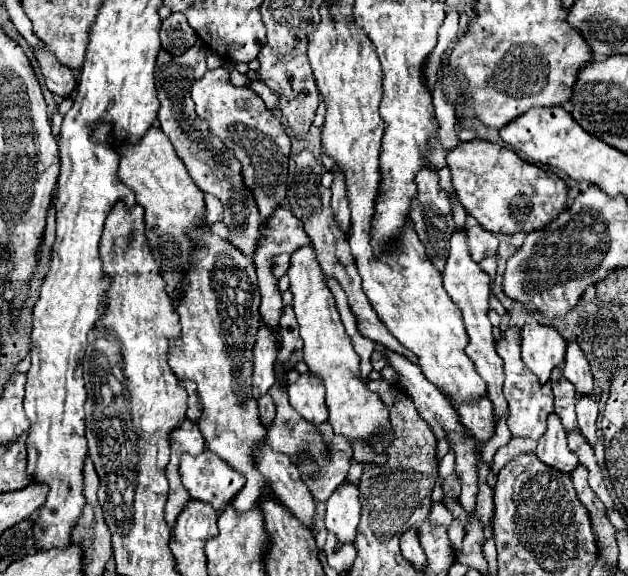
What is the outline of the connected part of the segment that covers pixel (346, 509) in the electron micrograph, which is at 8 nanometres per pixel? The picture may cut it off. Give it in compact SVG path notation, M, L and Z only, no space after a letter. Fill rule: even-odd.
M345 482L345 486L339 486L339 490L335 490L335 494L331 494L331 498L327 500L325 514L327 532L333 532L339 544L355 542L359 516L361 516L359 490L355 484Z

